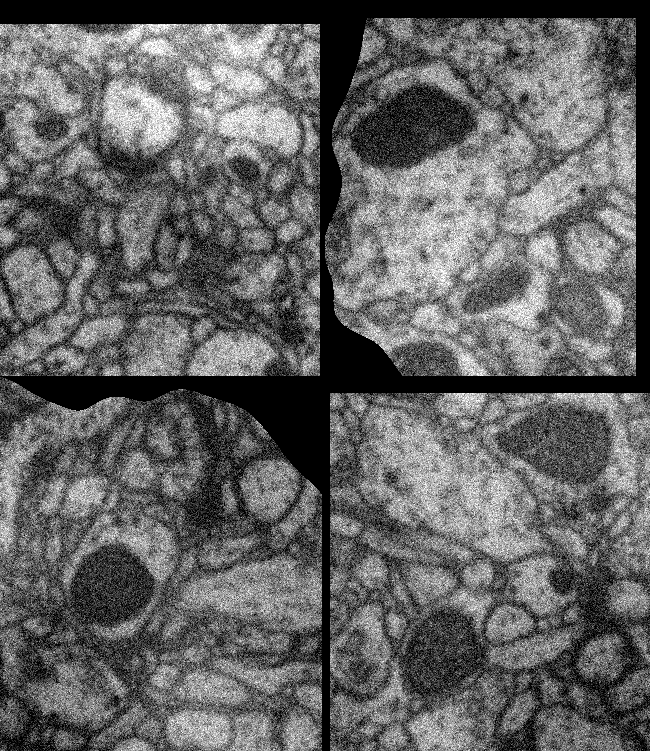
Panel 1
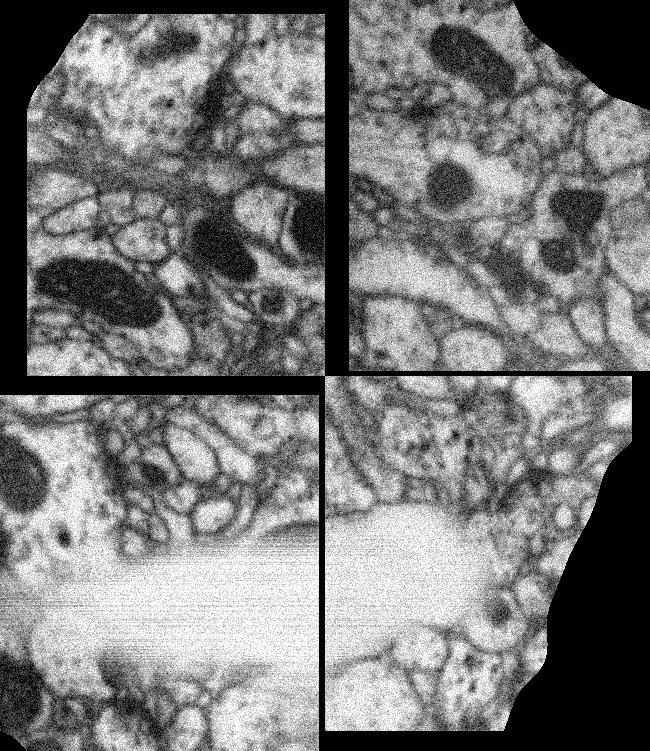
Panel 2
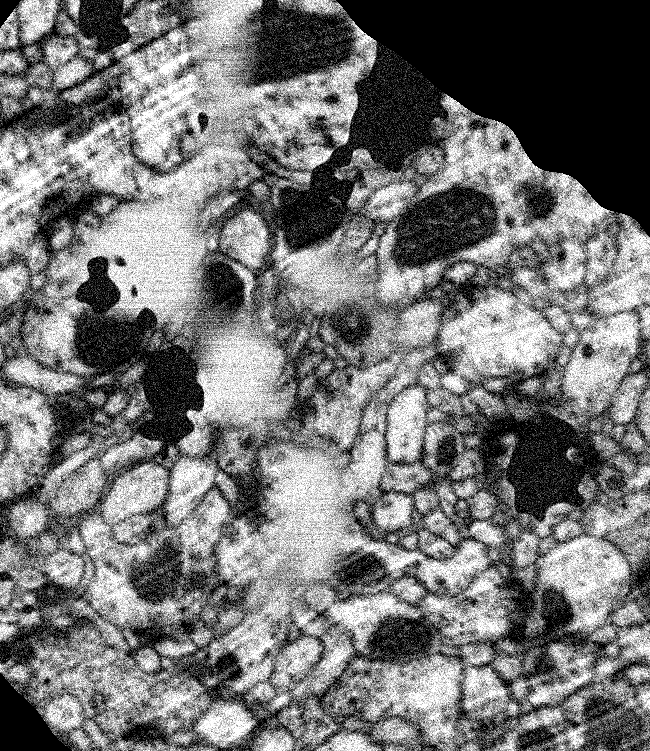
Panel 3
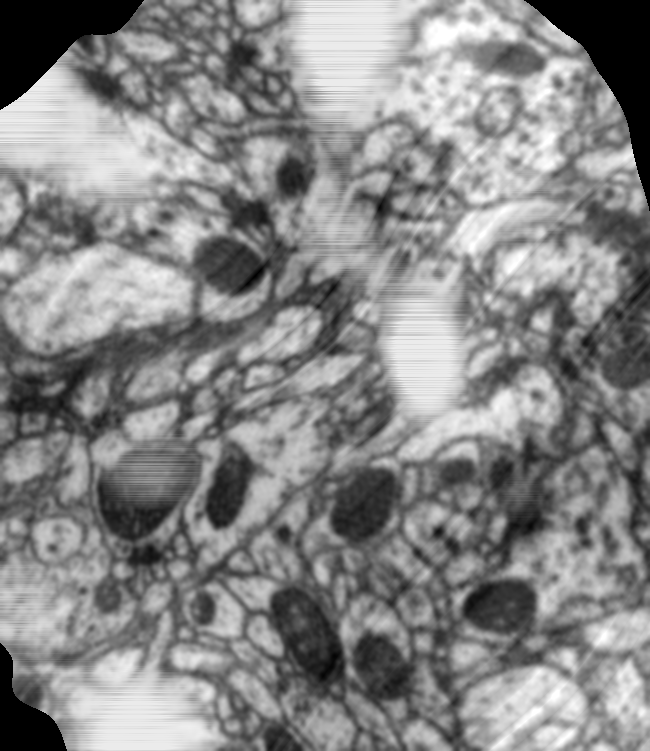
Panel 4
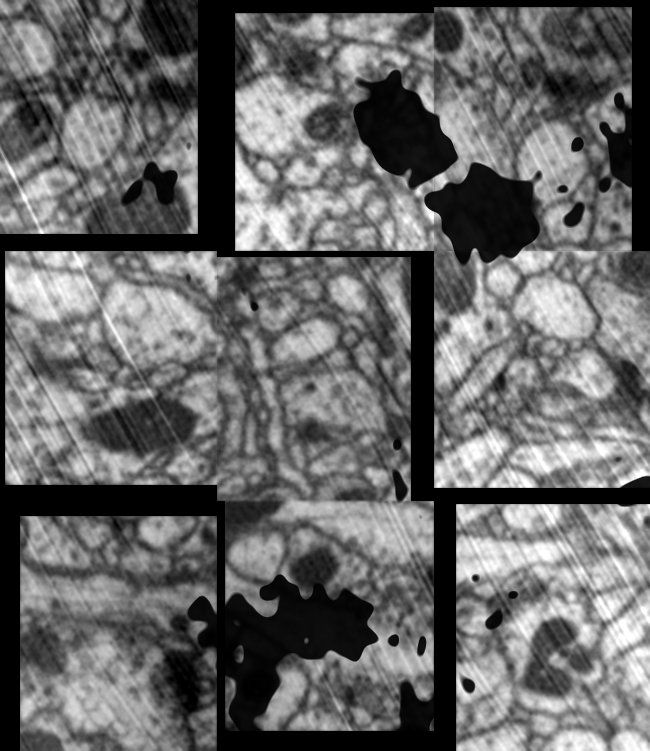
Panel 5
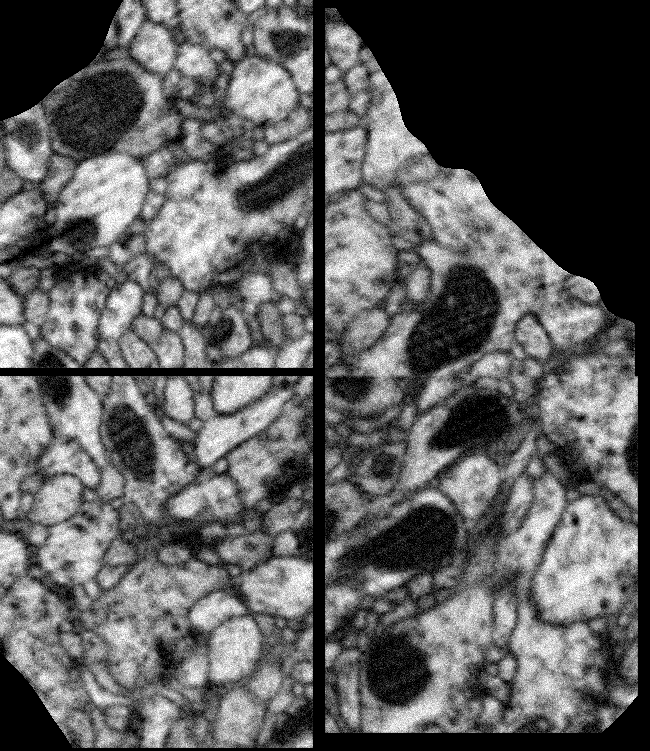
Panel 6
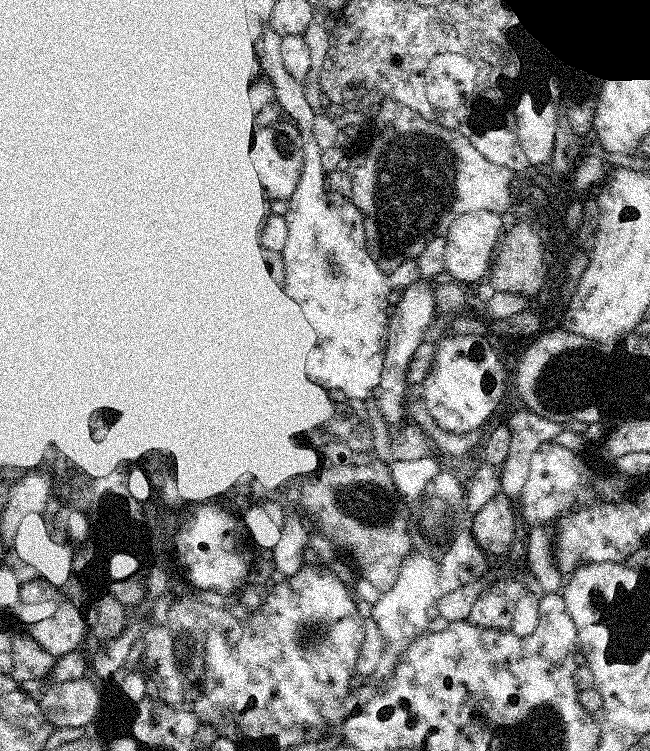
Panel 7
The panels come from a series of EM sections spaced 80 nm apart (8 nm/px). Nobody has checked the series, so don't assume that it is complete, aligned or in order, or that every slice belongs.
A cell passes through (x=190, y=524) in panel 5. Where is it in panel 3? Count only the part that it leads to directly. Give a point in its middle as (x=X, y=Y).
(x=385, y=202)

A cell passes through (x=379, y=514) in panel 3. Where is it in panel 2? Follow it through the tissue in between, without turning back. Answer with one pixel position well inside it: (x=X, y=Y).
(x=211, y=516)

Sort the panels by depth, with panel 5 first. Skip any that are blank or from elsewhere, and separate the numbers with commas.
5, 2, 6, 3, 1, 7, 4

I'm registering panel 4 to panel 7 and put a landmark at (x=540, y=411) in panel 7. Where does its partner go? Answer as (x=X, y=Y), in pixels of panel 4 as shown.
(x=274, y=271)

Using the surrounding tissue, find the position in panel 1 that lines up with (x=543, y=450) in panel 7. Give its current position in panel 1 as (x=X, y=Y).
(x=36, y=582)

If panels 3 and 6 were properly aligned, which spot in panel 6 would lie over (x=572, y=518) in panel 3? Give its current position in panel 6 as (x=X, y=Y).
(x=160, y=198)

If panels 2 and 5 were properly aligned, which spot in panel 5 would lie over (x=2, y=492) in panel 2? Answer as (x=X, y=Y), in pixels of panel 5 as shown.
(x=150, y=191)

